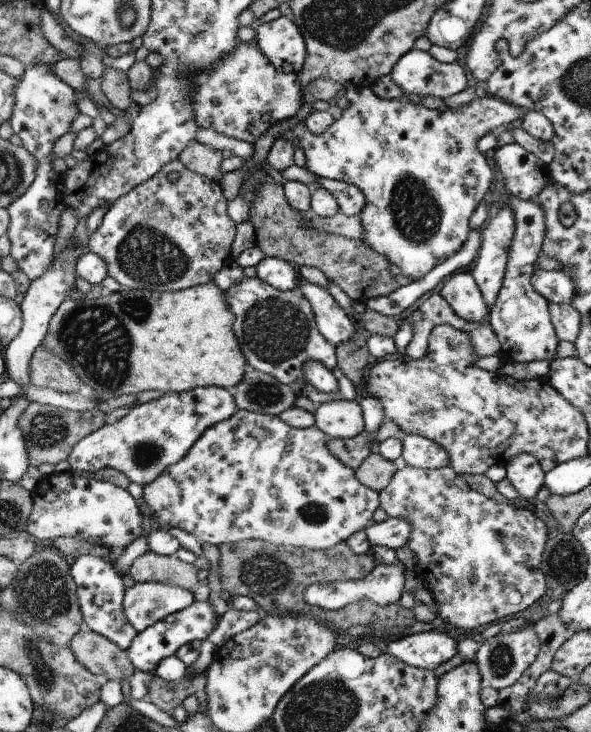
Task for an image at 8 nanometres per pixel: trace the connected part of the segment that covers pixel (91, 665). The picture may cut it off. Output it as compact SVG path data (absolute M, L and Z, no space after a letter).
M82 628L68 646L78 662L94 676L120 682L136 672L127 650L96 632Z

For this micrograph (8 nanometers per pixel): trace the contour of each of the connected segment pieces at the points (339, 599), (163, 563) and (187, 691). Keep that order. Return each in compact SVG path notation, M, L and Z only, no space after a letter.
M402 562L398 564L376 564L375 568L365 578L355 580L315 583L306 588L304 600L312 607L322 610L336 611L360 600L371 601L378 606L386 607L400 601L405 592L406 572Z
M150 551L134 560L128 574L136 583L158 582L186 588L190 591L203 577L196 566L185 563L178 556L158 555Z
M210 664L202 674L186 674L183 680L178 683L166 682L164 678L154 675L152 682L148 684L148 695L146 700L164 710L173 713L188 696L195 695L196 692L205 690L206 674L208 674Z

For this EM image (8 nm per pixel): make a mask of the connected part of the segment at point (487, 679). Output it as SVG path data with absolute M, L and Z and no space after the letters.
M524 625L513 630L510 634L499 633L488 641L481 643L480 649L476 652L476 666L478 666L482 685L500 691L502 688L512 686L522 674L536 660L540 651L541 643L538 634L532 625Z

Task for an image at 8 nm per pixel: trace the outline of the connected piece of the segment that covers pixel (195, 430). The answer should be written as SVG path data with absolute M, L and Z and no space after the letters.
M220 387L196 388L180 394L165 393L158 400L136 405L114 424L86 436L73 449L67 463L71 472L96 473L104 468L120 470L131 482L150 486L168 466L180 463L205 431L231 418L238 410L232 390Z

